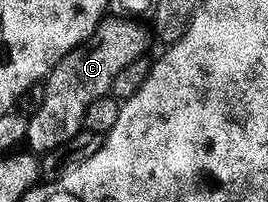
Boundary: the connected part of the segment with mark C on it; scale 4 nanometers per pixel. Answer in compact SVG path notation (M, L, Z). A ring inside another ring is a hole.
M106 16L91 32L83 44L79 44L44 79L43 102L33 114L28 115L27 136L24 145L34 155L52 154L64 148L72 138L78 137L83 130L83 116L87 116L87 107L94 100L106 97L115 84L115 76L131 60L146 57L151 34L141 27L140 21L132 18L114 18Z

